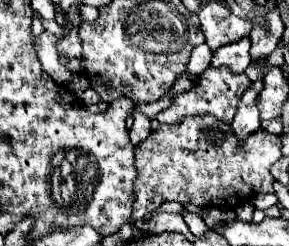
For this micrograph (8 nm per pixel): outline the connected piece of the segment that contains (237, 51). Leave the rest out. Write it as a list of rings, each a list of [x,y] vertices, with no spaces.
[[[242,38],[240,42],[234,42],[234,44],[226,44],[222,48],[218,48],[214,52],[214,58],[212,58],[212,64],[214,68],[230,68],[230,72],[244,72],[244,68],[250,64],[250,40],[248,38]]]

